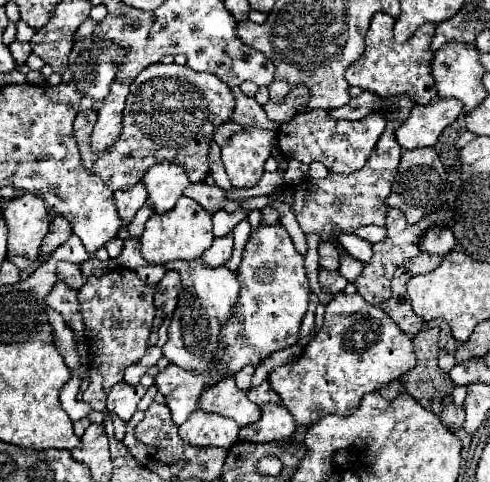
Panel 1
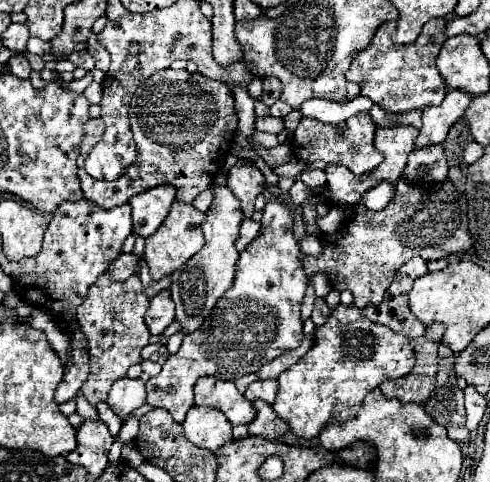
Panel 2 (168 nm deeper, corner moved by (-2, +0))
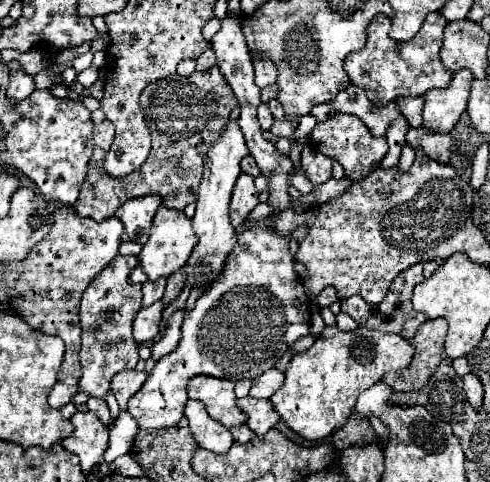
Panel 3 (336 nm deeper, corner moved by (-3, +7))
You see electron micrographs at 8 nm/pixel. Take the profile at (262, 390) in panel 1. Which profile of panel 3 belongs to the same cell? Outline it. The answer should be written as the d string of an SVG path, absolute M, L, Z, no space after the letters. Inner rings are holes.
M271 368L267 372L263 372L259 378L253 380L251 392L249 396L253 398L271 398L283 384L283 372L277 368Z

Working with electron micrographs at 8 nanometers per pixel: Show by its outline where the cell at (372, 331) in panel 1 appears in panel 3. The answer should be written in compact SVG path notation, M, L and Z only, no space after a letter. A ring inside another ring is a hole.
M325 326L309 350L291 358L285 370L285 382L271 396L271 402L293 432L307 440L321 440L347 424L355 400L363 390L379 382L385 372L407 368L413 352L413 344L397 334L377 332L365 326L357 326L351 332Z

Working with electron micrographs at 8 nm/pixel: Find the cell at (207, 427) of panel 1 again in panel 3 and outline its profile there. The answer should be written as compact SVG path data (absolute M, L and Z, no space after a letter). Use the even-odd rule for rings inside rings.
M187 400L185 416L189 420L191 434L197 440L199 448L205 448L211 452L221 452L221 454L225 454L231 448L231 444L233 444L231 430L227 430L221 422L213 420L207 414L205 404L201 404L197 400Z

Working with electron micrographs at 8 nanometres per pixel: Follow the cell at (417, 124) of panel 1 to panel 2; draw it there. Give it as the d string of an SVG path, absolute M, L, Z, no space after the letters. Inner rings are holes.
M464 89L448 91L444 101L438 107L422 109L422 129L416 139L416 147L426 147L434 143L442 143L448 135L448 129L464 115L472 101L472 95Z

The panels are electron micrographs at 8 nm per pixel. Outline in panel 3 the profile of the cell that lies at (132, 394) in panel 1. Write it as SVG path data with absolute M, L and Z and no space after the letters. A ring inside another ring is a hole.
M125 370L125 372L119 372L117 376L113 376L111 392L115 394L121 410L127 410L129 398L143 386L145 378L147 378L147 374L139 372L139 370Z

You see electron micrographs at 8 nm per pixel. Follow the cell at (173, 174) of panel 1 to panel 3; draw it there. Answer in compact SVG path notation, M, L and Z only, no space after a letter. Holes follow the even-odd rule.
M139 196L139 198L127 200L117 210L117 216L125 224L125 232L133 242L145 244L153 216L159 206L161 206L161 196Z

